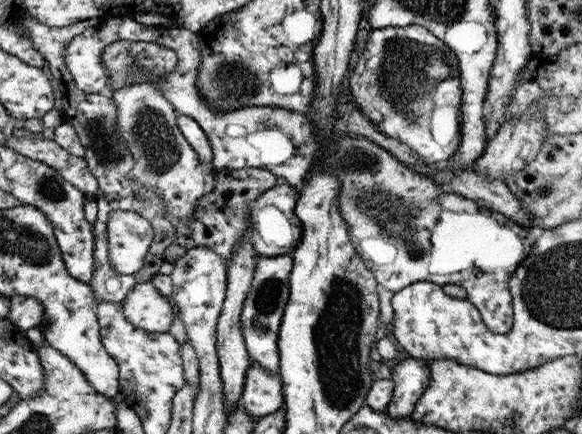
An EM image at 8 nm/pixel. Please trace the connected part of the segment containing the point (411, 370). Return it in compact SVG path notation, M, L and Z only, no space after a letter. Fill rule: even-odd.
M403 354L390 363L392 380L396 383L393 400L384 412L390 417L410 417L422 394L430 386L430 366L426 359Z

